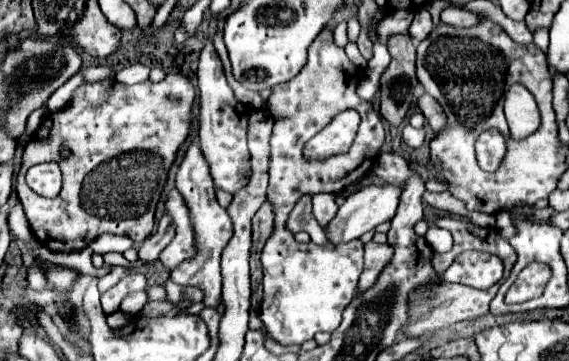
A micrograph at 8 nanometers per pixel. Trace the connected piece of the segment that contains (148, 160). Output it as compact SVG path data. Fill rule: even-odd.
M168 74L158 84L146 80L144 84L134 86L126 86L110 78L104 82L80 86L66 110L48 114L34 138L24 148L22 168L16 184L16 194L38 242L54 252L72 252L90 246L90 242L94 242L104 232L128 236L136 244L148 238L154 228L154 212L166 184L168 168L172 166L178 148L184 144L190 132L192 100L194 86L182 74ZM62 150L68 150L70 156L64 158ZM42 162L58 162L62 170L62 190L54 200L36 196L36 192L30 190L24 180L28 168Z

